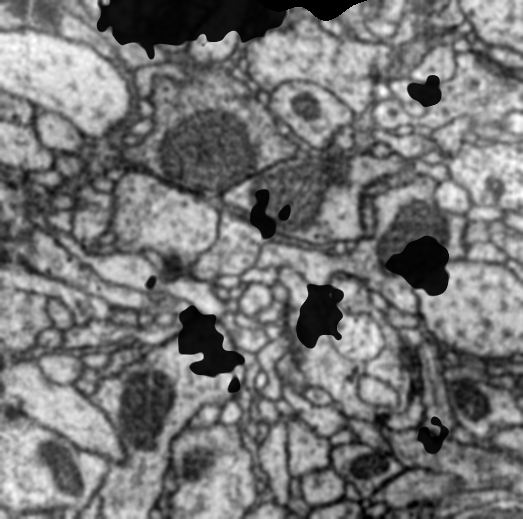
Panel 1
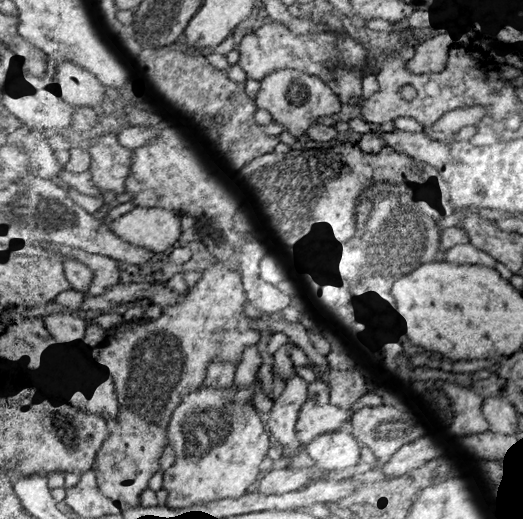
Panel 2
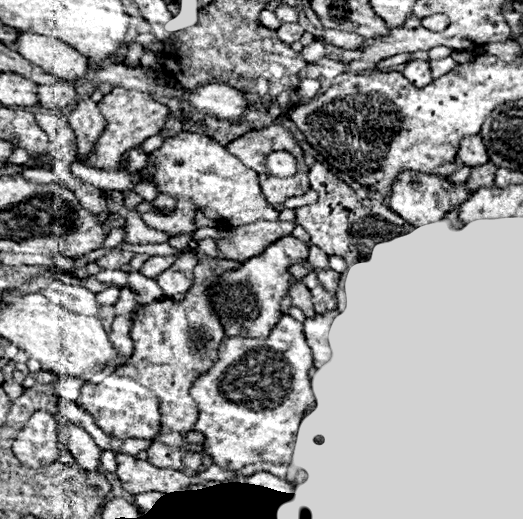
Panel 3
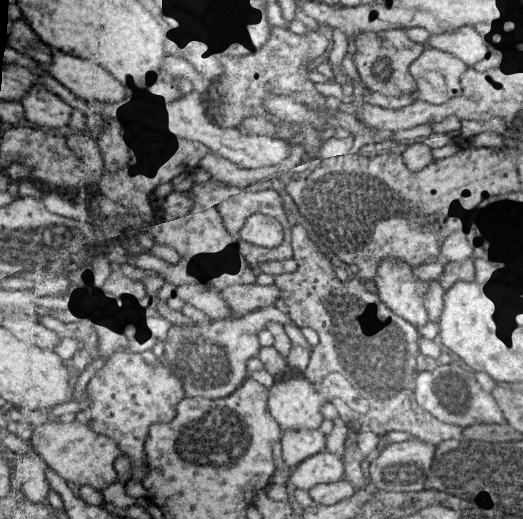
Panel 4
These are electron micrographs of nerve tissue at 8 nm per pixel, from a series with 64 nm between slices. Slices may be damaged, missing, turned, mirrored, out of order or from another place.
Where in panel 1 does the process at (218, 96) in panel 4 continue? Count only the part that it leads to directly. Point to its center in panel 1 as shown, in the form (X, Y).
(209, 133)

